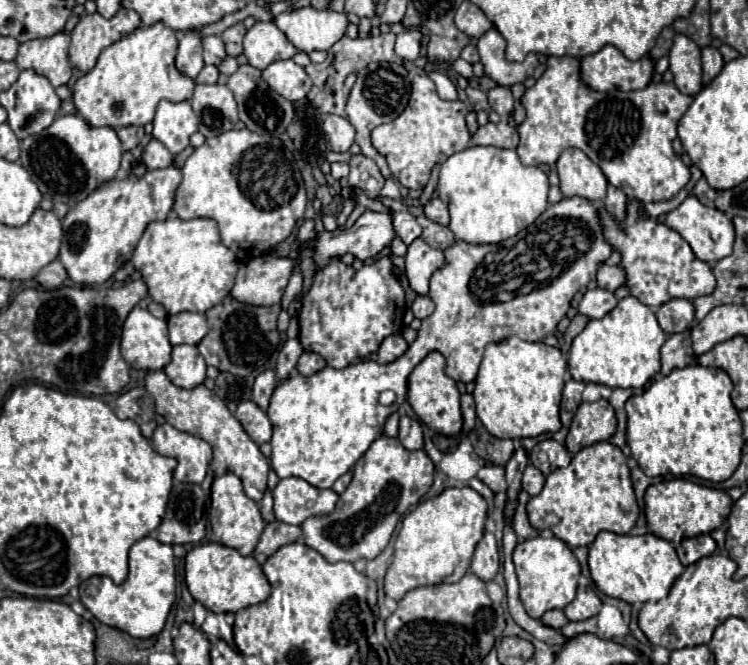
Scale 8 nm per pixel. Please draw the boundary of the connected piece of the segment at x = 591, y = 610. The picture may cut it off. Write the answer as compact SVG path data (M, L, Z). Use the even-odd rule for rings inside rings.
M579 587L577 597L563 609L569 621L585 621L589 617L595 617L601 609L601 599L591 587Z

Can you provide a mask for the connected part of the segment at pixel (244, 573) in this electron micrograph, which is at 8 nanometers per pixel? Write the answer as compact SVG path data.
M205 543L187 553L185 581L193 599L213 613L237 613L239 609L261 603L271 595L271 585L267 577L263 577L261 565L251 555L243 557L235 549L219 543Z

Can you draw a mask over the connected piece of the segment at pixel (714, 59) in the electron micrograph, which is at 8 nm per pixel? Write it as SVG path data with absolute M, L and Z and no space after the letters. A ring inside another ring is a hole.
M715 47L703 49L703 85L709 85L723 67L723 57Z

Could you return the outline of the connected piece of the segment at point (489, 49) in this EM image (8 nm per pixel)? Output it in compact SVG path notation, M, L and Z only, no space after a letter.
M491 27L487 33L483 33L479 37L477 49L481 55L481 63L485 67L485 75L489 75L493 81L497 81L499 85L505 85L505 87L523 83L527 77L533 75L533 71L539 63L535 53L529 53L525 57L525 61L521 61L521 63L507 61L505 59L505 39L501 37L501 33L495 27Z

